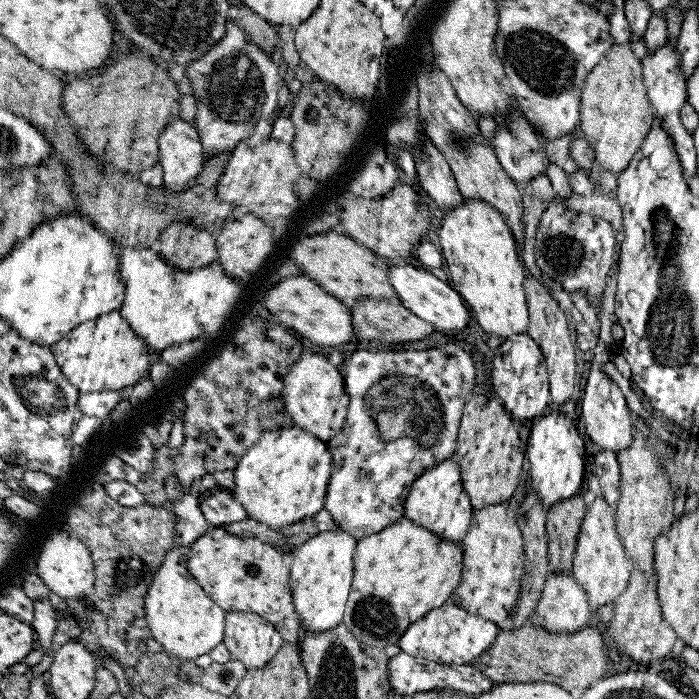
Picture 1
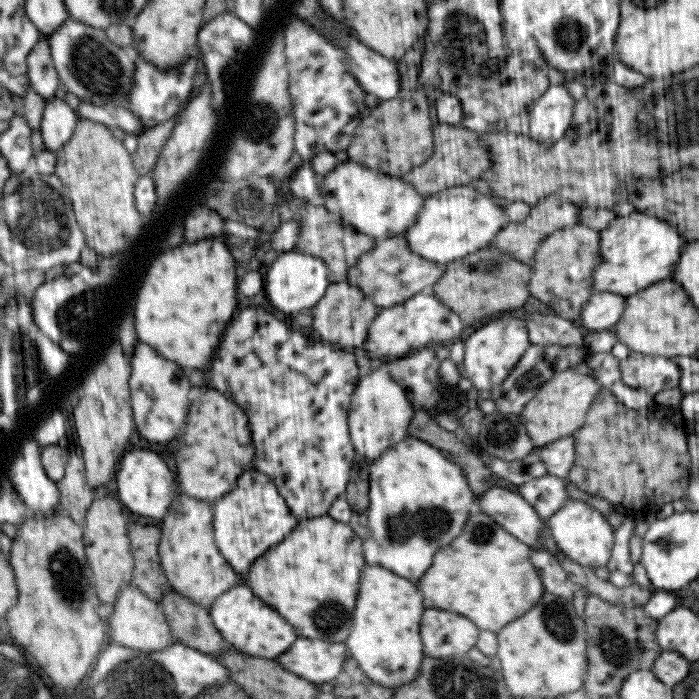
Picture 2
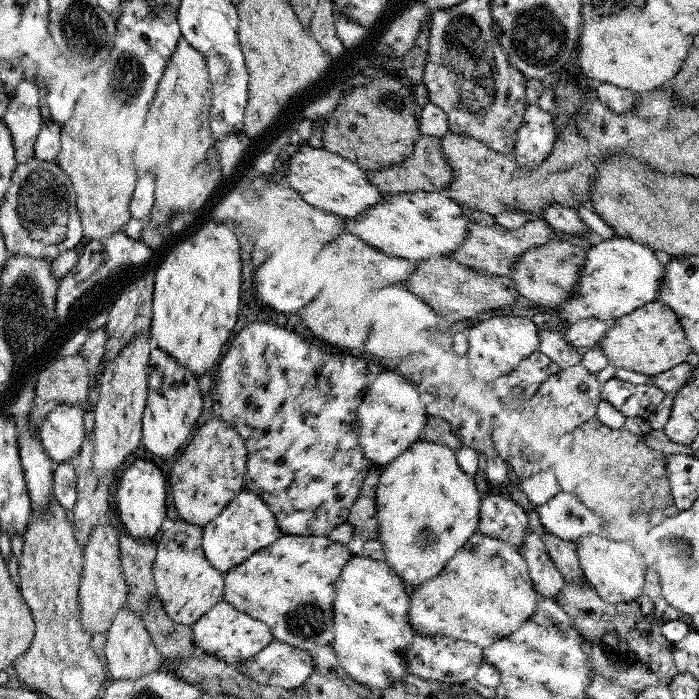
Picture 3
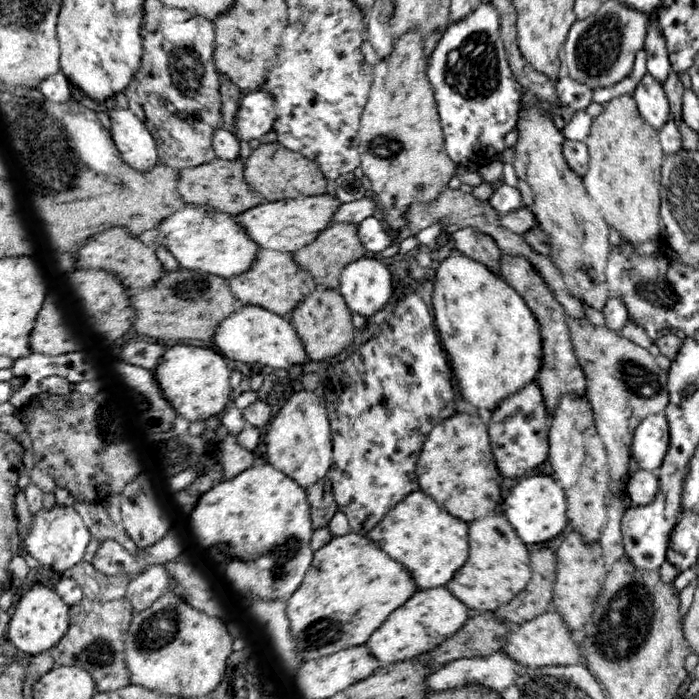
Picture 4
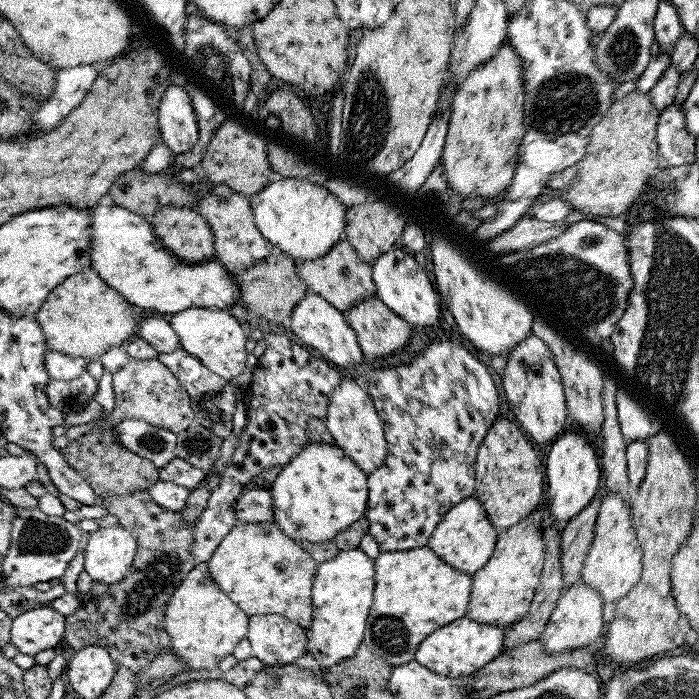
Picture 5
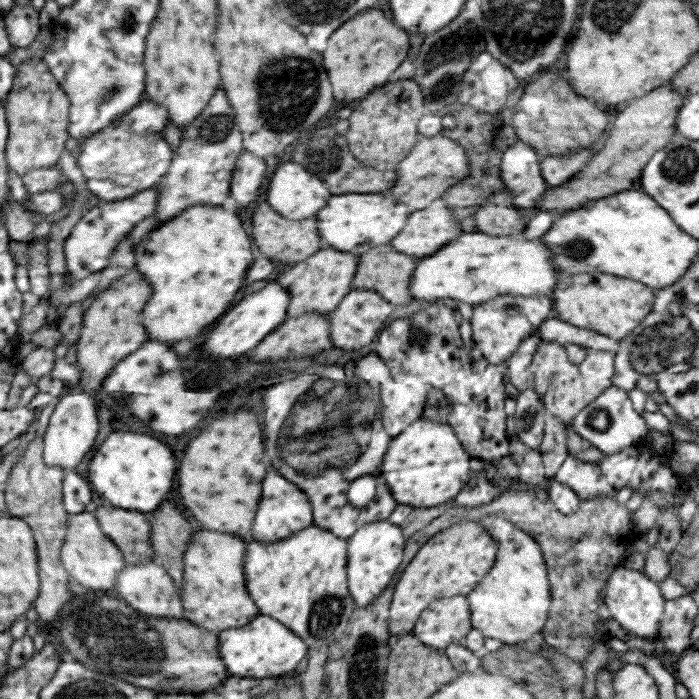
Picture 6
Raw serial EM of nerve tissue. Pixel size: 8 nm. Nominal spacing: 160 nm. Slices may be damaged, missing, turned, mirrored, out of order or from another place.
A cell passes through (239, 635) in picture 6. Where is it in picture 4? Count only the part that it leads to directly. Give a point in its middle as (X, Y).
(433, 615)

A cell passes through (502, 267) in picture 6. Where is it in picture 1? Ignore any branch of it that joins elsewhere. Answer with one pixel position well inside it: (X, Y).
(165, 309)

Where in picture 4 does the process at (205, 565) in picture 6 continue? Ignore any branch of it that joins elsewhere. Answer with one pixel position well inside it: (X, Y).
(499, 568)

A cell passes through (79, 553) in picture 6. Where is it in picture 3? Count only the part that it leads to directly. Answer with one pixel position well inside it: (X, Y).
(101, 590)

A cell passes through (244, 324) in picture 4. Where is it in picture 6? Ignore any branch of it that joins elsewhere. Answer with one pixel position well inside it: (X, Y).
(358, 315)

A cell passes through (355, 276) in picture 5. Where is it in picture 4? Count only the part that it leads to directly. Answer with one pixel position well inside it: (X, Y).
(275, 281)

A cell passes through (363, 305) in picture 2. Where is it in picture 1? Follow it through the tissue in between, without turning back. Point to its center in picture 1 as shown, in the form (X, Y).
(393, 322)

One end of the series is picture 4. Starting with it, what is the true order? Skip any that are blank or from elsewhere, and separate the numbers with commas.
4, 2, 3, 5, 1, 6

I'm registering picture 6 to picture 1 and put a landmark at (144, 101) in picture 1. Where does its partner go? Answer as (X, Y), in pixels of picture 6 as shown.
(553, 115)

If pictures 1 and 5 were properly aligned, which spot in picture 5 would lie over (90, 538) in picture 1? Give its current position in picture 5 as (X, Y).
(135, 541)

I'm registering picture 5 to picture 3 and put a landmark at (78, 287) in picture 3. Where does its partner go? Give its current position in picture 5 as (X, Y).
(623, 268)

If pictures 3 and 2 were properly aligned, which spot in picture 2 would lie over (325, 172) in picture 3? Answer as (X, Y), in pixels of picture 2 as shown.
(343, 181)

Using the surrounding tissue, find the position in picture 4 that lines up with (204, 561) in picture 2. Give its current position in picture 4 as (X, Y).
(483, 568)

